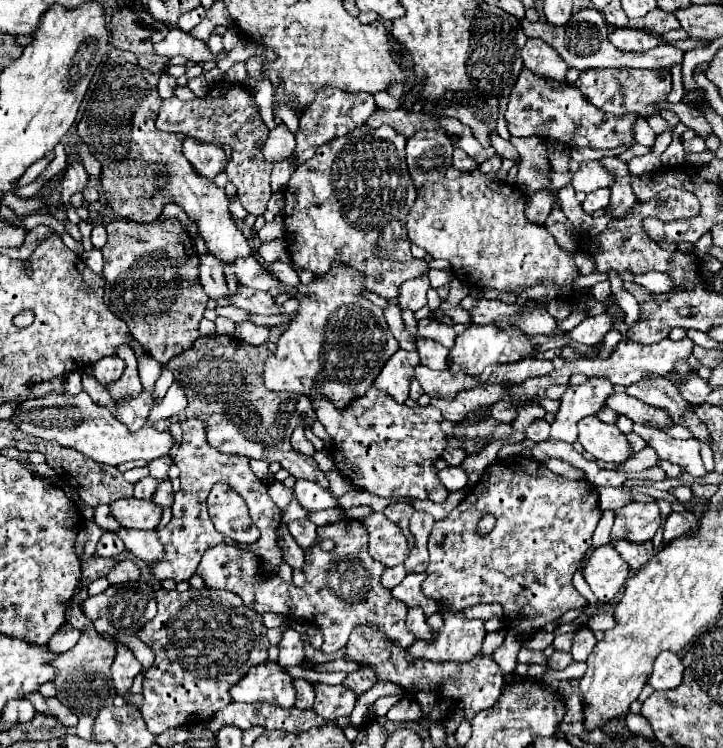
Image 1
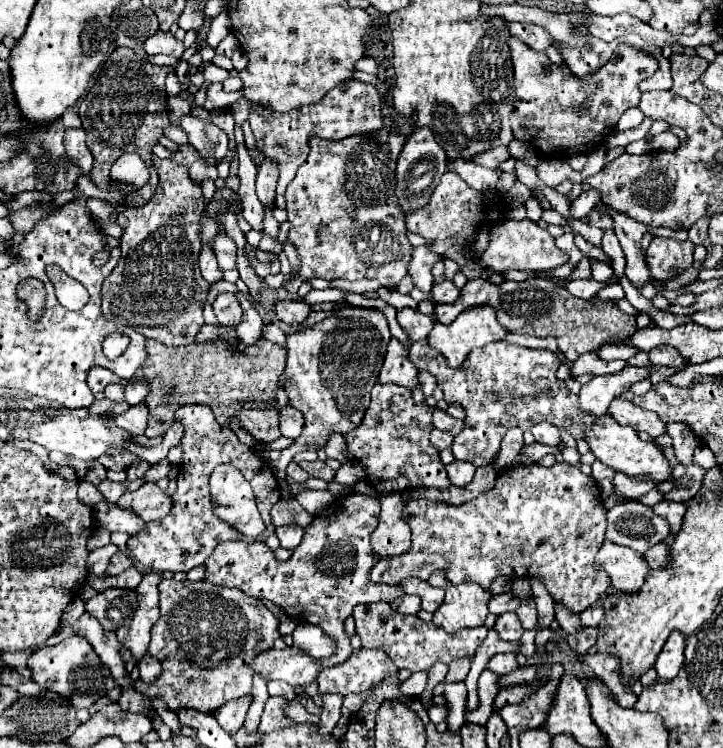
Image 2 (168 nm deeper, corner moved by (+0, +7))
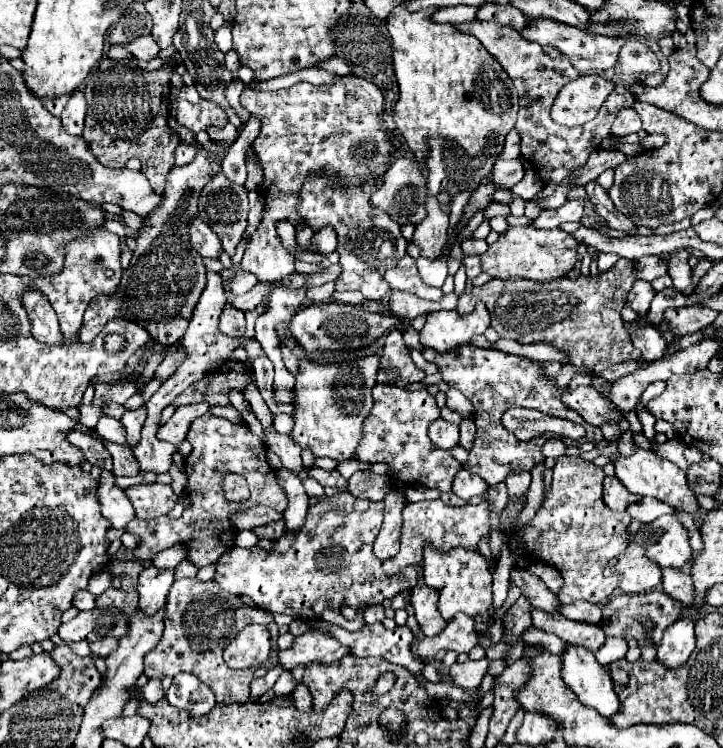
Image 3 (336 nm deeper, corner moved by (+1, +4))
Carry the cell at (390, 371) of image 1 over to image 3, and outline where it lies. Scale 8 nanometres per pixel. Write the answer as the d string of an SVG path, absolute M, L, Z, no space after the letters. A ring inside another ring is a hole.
M391 330L385 338L377 382L389 382L391 386L407 386L413 382L421 382L423 376L425 372L419 370L409 356L409 350L403 342L403 334L399 330Z

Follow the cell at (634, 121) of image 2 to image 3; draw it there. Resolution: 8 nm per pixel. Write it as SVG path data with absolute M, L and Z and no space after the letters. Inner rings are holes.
M623 108L619 110L613 126L611 126L611 134L615 136L627 136L631 132L639 132L641 130L641 120L639 114L633 108Z

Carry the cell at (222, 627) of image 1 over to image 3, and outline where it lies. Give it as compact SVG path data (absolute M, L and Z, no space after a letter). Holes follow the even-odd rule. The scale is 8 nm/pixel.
M197 578L175 580L167 596L167 612L165 612L165 632L161 642L145 656L145 676L147 678L173 678L179 672L191 672L201 678L215 694L217 702L247 702L249 700L249 684L253 680L253 668L247 670L231 670L223 662L223 648L247 626L247 624L263 624L269 628L273 642L277 642L279 626L273 616L261 608L253 608L241 602L239 596L227 594L217 586L215 580L201 582Z

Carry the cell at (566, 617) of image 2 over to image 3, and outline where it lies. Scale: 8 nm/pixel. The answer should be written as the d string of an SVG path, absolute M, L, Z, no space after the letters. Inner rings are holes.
M511 568L511 586L517 586L535 608L541 608L545 612L557 612L559 600L555 594L549 592L549 588L543 584L543 580L535 574L531 574L527 568Z

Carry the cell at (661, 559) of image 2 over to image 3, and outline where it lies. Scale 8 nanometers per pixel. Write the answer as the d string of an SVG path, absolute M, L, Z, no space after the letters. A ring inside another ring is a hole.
M663 570L663 582L661 582L665 594L671 598L683 602L685 606L691 606L695 602L693 594L693 582L691 576L683 570Z

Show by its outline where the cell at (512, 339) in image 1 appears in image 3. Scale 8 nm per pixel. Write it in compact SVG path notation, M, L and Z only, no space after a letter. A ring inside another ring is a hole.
M477 302L475 310L469 314L459 314L457 310L429 312L423 330L419 332L421 344L435 348L445 354L465 342L475 334L483 334L489 328L489 312L483 302Z

